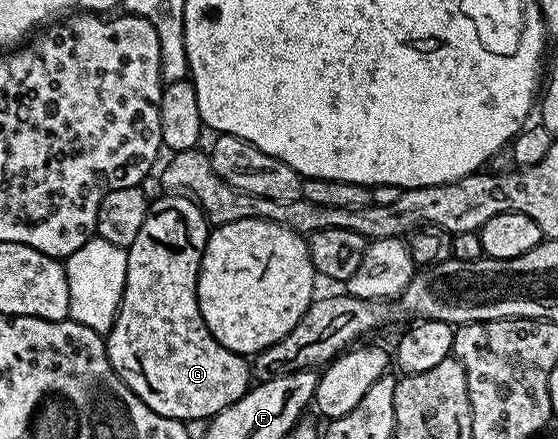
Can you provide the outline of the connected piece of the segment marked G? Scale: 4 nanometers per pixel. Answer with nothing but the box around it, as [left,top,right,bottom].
[105,192,251,422]

